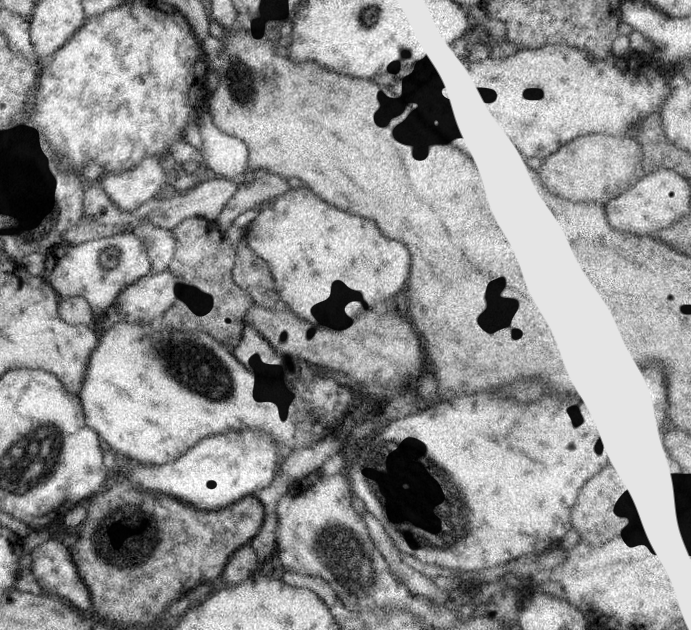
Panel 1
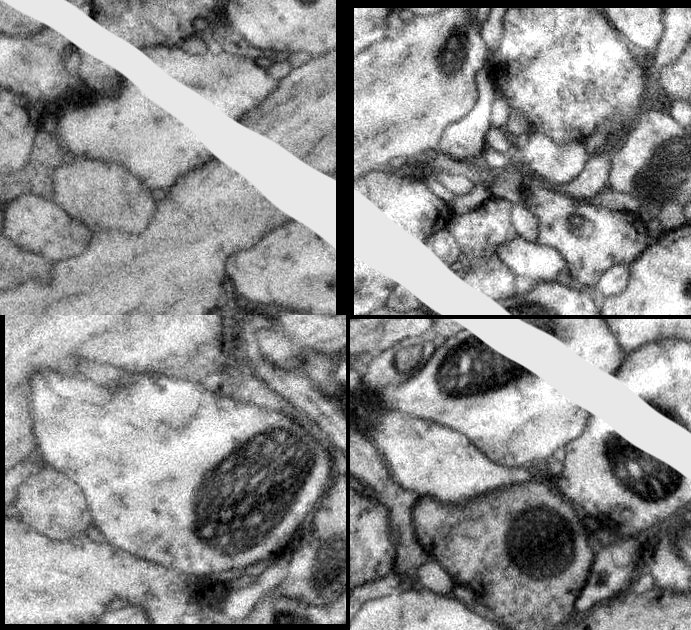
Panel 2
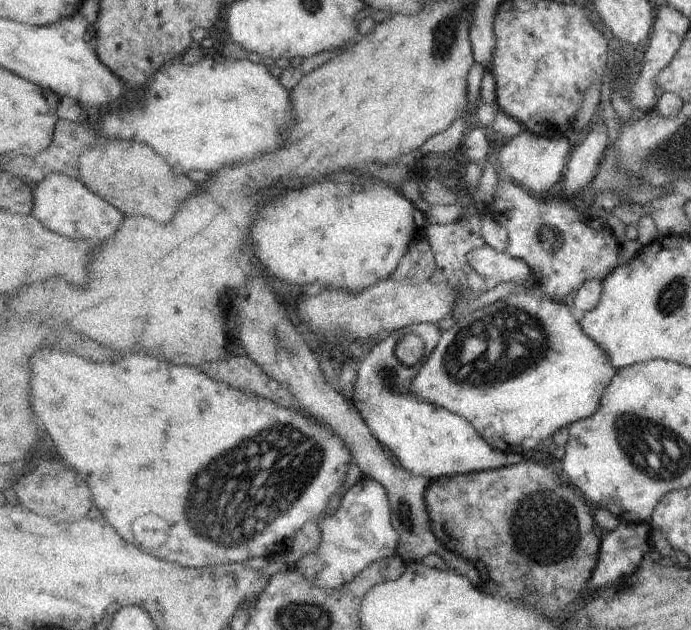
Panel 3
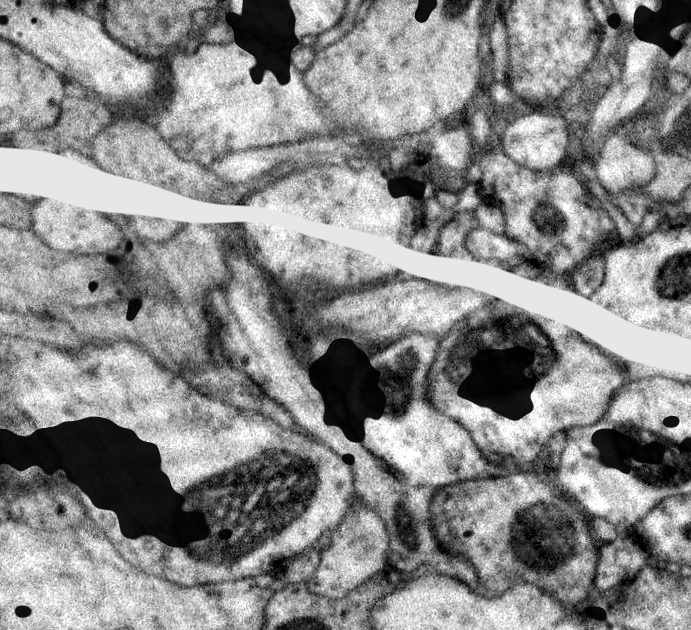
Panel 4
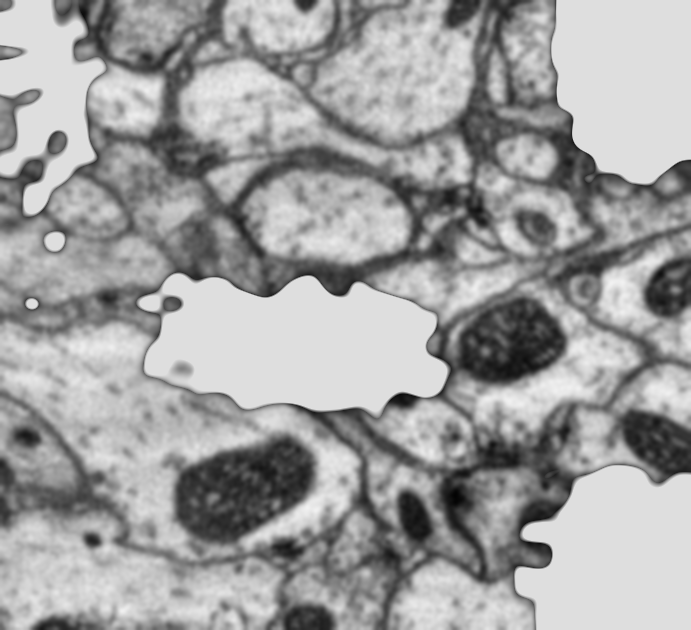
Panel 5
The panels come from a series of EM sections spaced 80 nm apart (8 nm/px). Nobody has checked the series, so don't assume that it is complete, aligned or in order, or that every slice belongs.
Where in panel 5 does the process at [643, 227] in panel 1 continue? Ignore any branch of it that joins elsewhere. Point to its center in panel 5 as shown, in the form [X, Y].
[78, 203]

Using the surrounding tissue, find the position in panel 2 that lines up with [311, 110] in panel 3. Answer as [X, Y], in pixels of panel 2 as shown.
[309, 97]

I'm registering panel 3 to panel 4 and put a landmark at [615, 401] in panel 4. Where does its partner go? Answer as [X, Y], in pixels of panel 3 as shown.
[619, 387]

